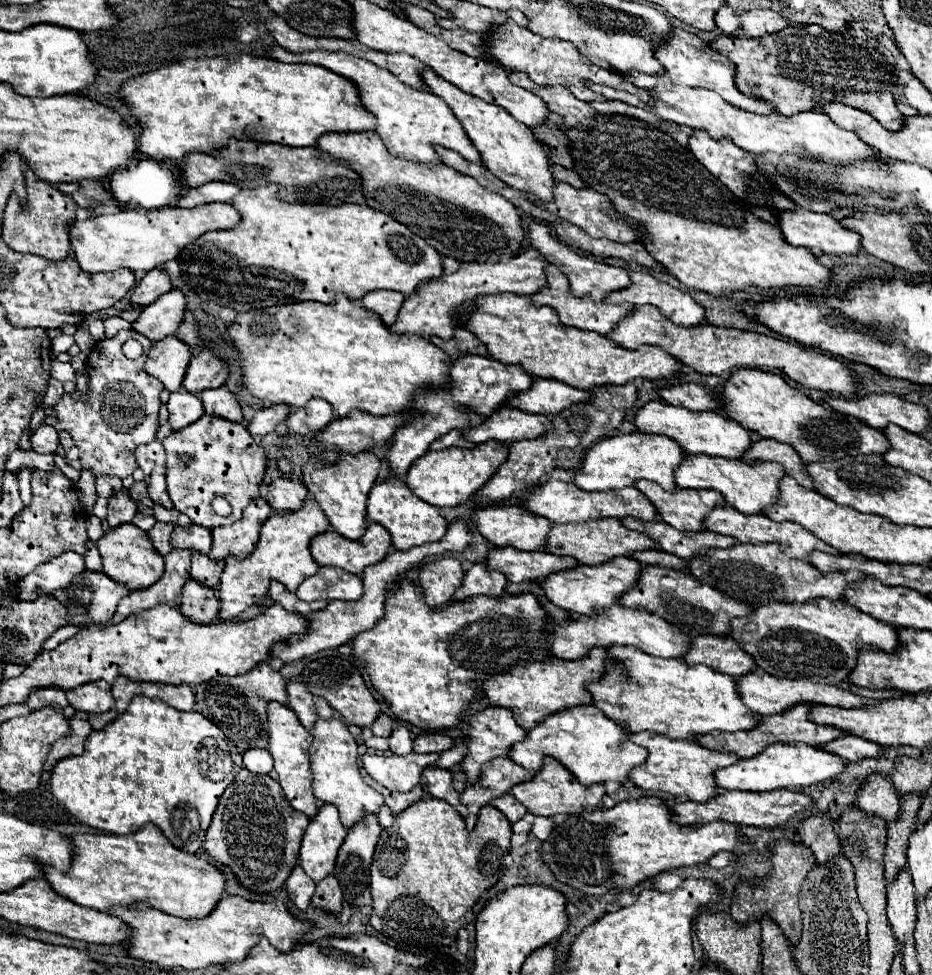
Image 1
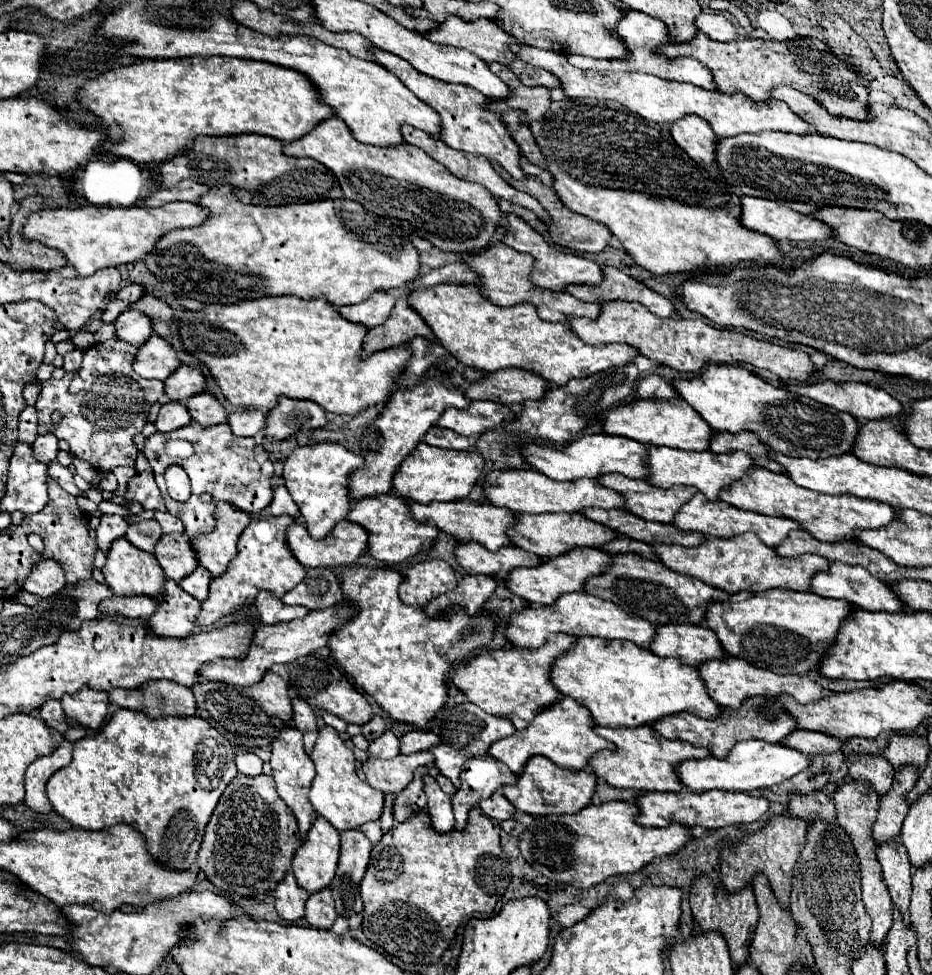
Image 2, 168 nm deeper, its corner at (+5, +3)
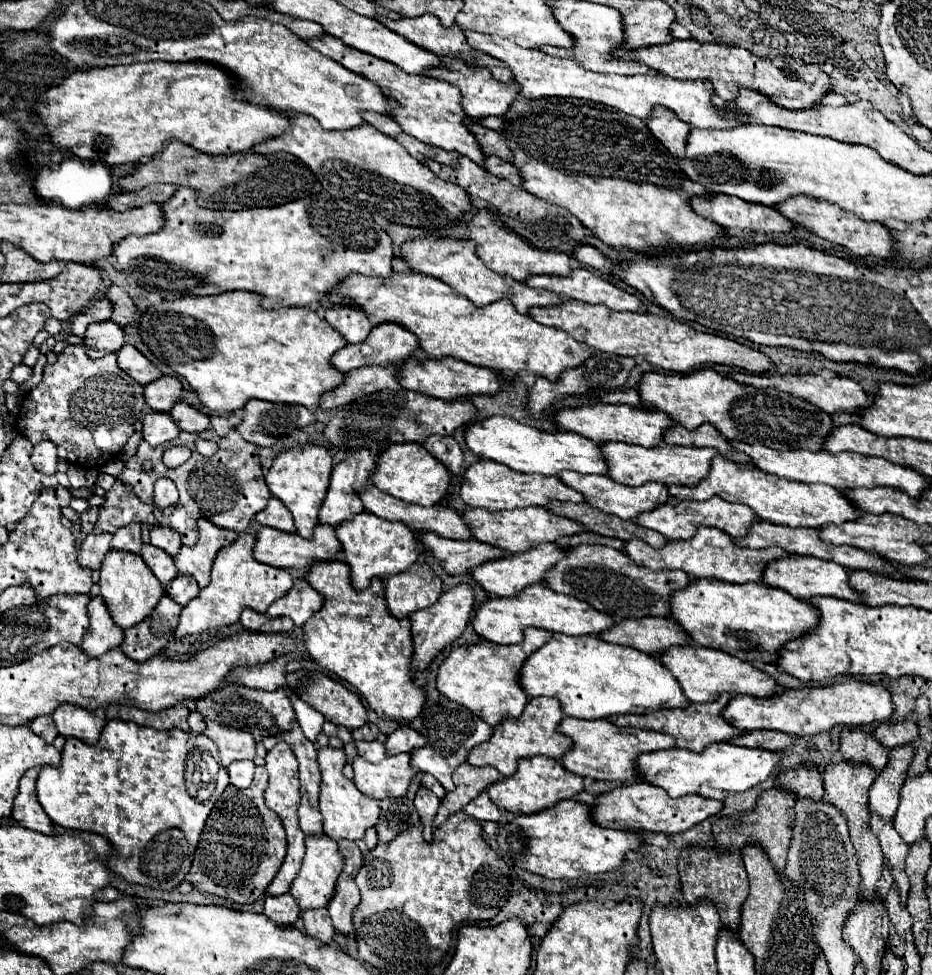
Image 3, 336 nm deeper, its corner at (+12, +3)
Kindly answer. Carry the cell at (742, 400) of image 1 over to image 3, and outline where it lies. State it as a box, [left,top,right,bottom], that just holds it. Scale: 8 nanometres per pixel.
[638,369,834,451]

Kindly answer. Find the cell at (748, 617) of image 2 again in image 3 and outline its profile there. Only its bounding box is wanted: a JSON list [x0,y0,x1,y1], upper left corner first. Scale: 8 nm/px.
[672,579,820,665]

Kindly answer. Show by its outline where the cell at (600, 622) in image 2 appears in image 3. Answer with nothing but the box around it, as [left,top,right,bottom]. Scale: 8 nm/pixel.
[474,583,614,645]

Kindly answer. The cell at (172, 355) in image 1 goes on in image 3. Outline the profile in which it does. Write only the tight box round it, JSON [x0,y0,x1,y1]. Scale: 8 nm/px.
[118,345,162,385]

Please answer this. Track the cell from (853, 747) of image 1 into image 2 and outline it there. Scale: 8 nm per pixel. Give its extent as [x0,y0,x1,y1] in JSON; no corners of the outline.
[783,731,841,755]

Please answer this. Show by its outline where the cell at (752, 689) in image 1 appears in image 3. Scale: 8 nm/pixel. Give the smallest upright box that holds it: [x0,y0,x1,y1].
[660,643,780,703]

